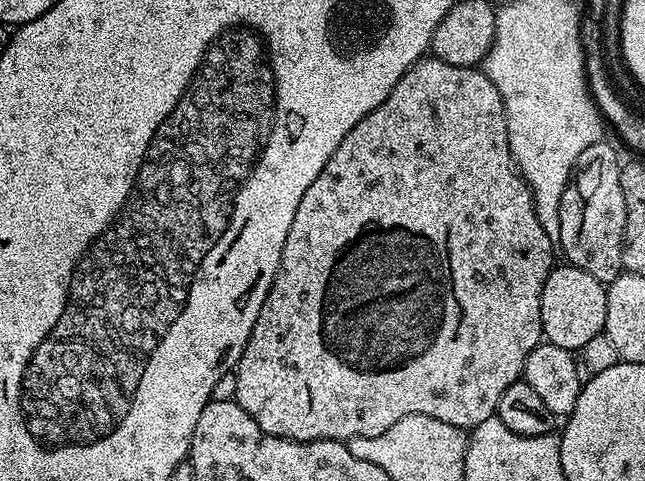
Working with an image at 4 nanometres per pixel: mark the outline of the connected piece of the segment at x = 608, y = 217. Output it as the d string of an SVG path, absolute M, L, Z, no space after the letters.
M608 142L586 146L576 163L576 170L570 177L570 183L562 194L560 203L560 238L558 248L564 251L563 259L576 268L586 270L598 282L605 286L620 277L624 262L624 227L626 226L626 198L622 194L620 181L621 157L616 157Z

